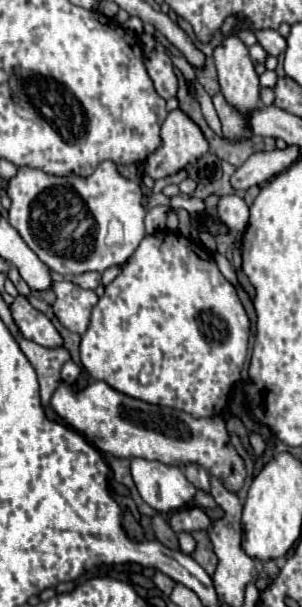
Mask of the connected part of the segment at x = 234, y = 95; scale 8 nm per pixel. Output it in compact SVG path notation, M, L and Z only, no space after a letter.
M228 36L214 48L212 58L224 98L244 116L248 110L258 108L260 82L244 42L238 36Z

